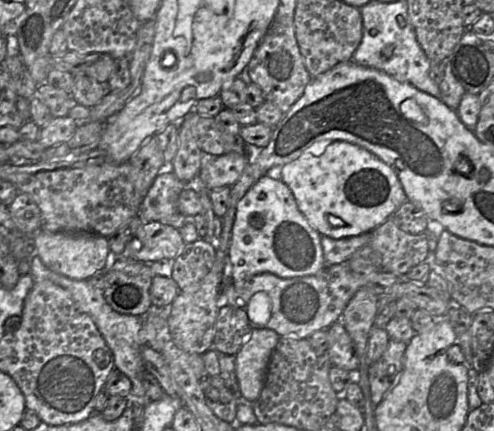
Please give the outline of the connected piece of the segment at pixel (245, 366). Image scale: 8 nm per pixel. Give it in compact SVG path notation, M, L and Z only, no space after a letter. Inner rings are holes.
M252 329L236 354L236 376L241 395L255 402L265 385L268 365L280 335L271 329Z

